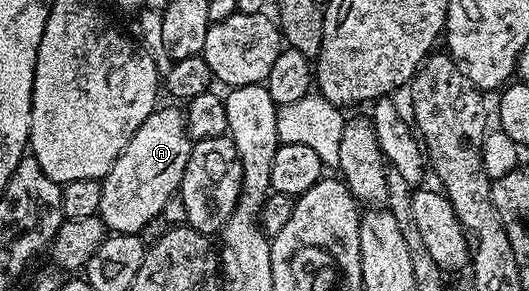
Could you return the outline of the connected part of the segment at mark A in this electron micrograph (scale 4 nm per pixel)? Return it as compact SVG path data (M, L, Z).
M160 106L148 115L114 166L102 177L102 202L98 215L109 233L143 233L143 228L163 213L166 202L180 191L193 143L188 134L188 121L181 109L179 112L176 108Z

